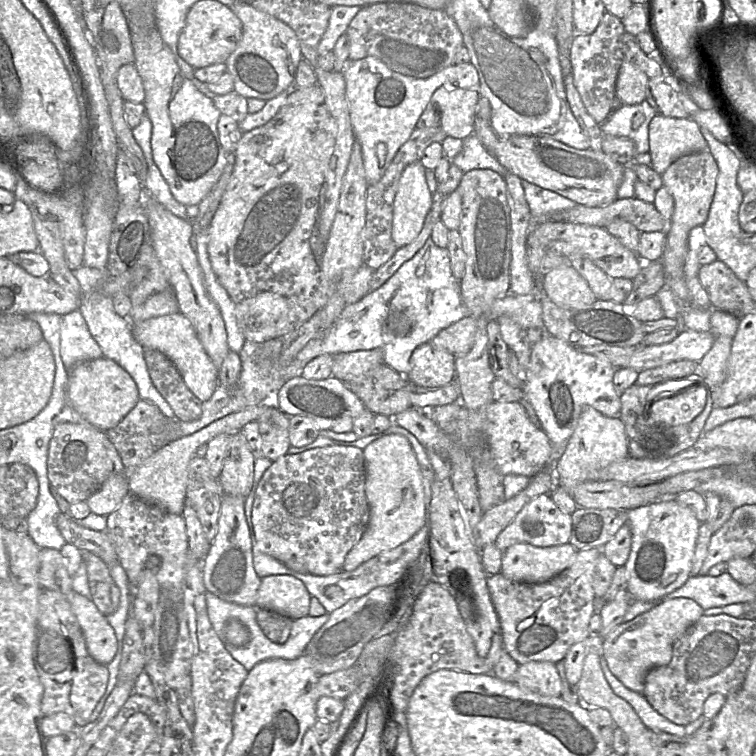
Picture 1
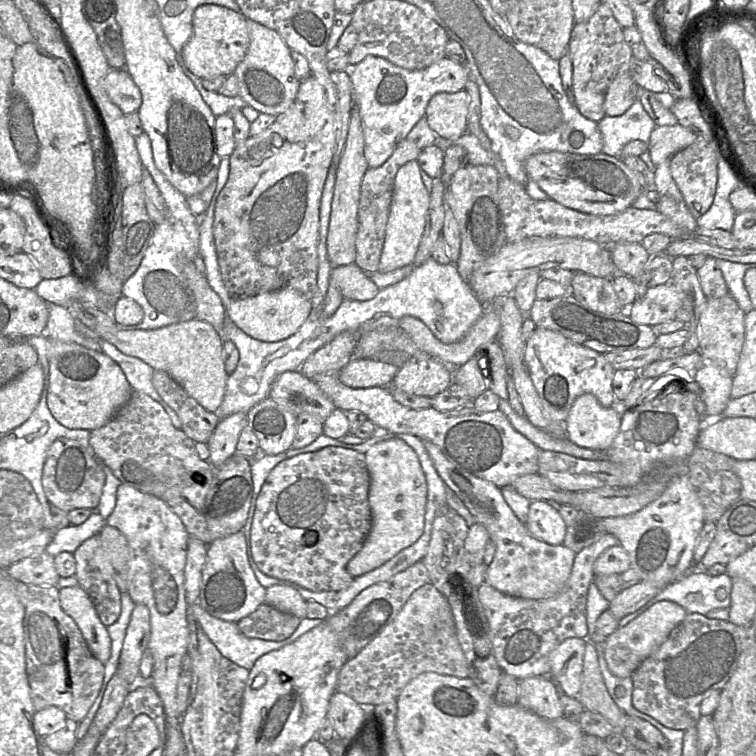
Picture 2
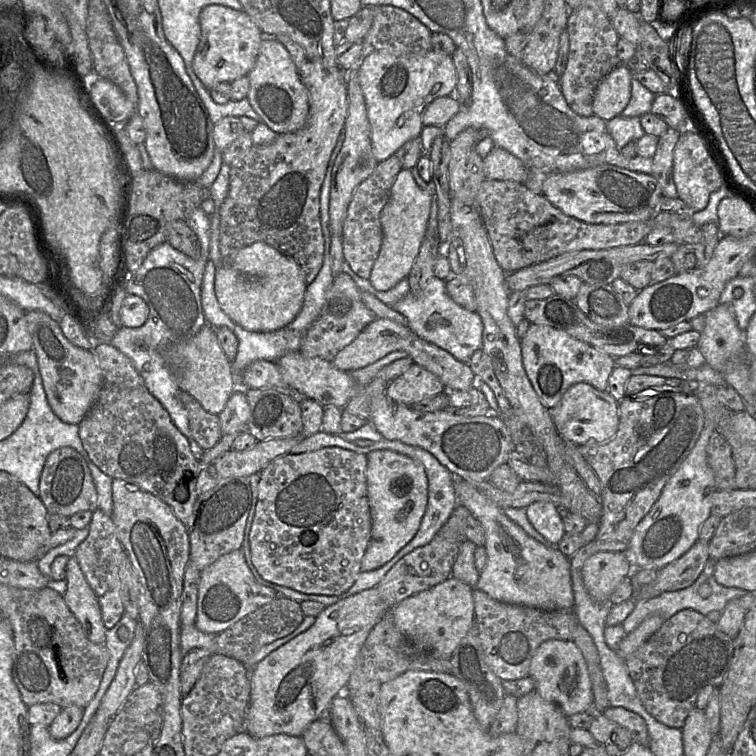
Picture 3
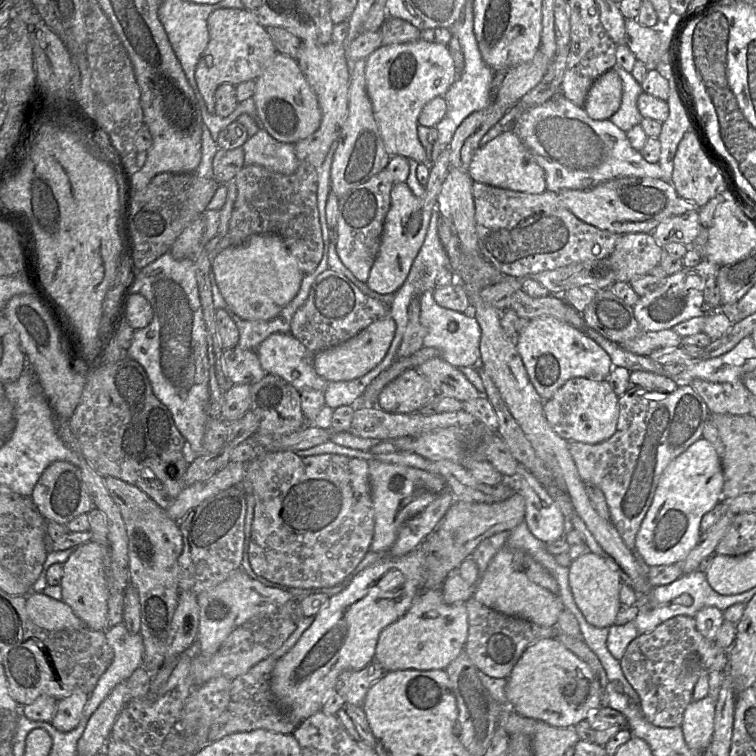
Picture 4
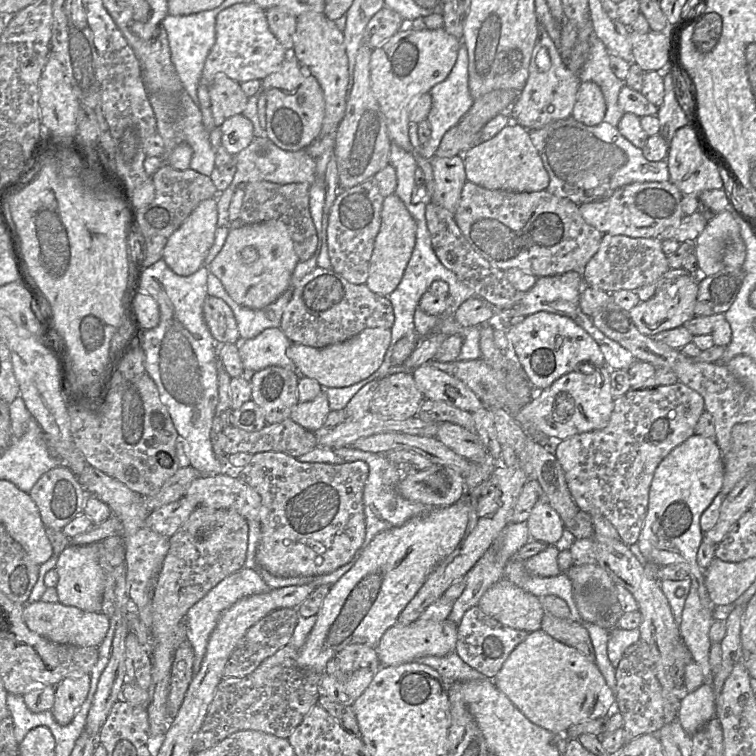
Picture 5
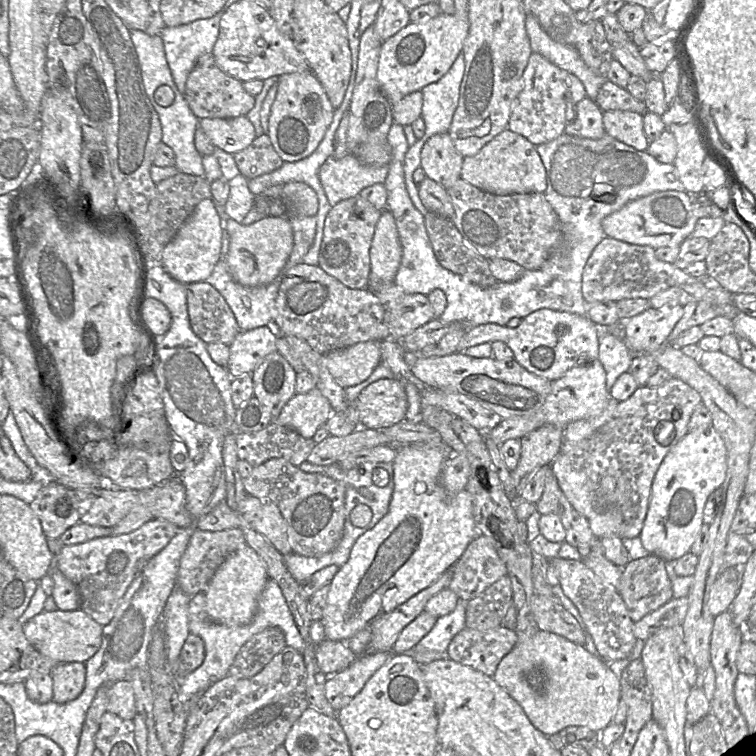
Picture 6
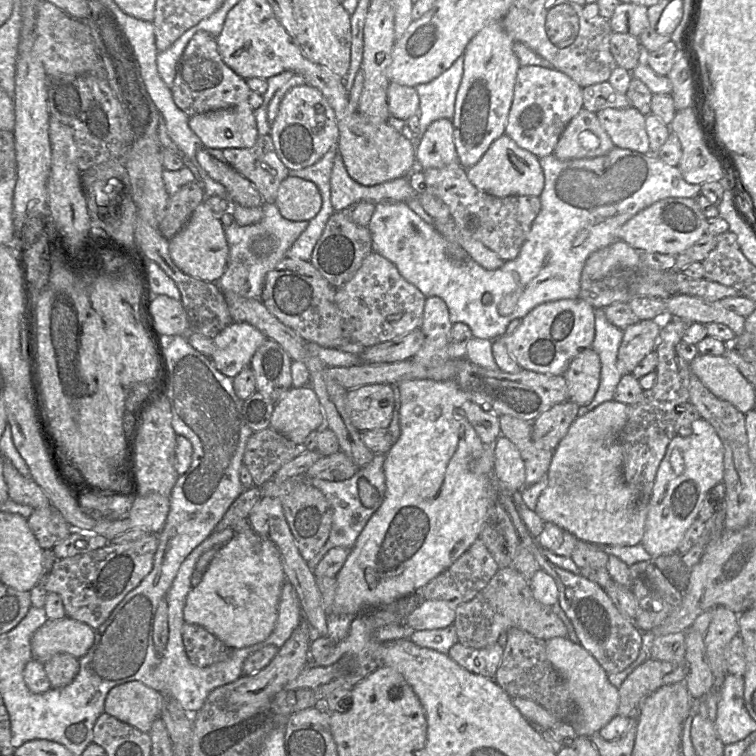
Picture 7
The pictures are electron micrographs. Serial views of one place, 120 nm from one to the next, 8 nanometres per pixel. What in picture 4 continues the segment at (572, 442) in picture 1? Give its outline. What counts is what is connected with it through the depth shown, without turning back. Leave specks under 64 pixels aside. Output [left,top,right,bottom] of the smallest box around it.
[543,377,618,444]

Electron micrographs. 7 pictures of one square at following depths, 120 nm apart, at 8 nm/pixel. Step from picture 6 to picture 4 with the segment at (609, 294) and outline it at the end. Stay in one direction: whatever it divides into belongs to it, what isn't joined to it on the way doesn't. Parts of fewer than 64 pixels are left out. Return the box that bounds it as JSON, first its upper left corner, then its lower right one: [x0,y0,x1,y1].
[609,232,663,283]

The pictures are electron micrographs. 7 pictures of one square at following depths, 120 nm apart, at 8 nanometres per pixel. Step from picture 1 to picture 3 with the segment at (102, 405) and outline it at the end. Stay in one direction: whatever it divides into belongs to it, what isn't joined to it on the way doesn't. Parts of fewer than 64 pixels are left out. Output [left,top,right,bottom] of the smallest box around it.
[25,310,103,424]

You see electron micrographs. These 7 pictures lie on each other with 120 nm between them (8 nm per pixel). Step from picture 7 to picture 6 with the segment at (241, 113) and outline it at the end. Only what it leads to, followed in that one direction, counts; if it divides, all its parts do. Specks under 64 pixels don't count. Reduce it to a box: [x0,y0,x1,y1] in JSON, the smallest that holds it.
[199,116,256,154]

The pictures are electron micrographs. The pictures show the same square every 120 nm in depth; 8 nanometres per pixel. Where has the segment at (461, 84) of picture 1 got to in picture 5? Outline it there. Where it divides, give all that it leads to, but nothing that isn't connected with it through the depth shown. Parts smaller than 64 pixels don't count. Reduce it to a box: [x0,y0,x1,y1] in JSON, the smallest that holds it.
[370,23,461,199]

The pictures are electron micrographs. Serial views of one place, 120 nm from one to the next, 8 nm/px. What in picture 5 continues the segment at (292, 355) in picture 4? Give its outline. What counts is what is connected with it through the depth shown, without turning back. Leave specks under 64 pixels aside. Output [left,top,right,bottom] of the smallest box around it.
[235,328,296,373]

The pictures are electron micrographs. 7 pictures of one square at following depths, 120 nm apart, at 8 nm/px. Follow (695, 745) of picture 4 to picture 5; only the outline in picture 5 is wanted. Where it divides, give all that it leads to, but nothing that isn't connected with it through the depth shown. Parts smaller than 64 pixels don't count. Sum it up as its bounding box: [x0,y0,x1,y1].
[678,682,715,737]

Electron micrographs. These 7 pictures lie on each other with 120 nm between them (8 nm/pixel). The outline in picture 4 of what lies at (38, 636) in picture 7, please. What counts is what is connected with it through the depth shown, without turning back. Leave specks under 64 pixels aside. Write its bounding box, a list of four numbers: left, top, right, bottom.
[26,592,86,630]

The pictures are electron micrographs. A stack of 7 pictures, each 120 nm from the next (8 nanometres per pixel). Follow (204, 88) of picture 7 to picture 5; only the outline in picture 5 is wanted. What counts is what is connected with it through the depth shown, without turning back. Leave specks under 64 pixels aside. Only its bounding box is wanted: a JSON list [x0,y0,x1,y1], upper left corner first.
[209,74,248,127]

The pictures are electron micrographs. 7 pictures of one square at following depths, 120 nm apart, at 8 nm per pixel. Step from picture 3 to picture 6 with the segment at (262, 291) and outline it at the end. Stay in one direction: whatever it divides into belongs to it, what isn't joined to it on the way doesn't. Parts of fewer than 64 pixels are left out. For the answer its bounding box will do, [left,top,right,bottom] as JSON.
[226,216,293,287]

